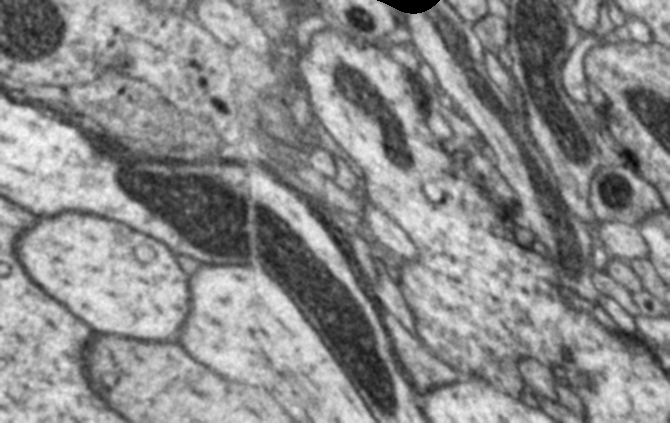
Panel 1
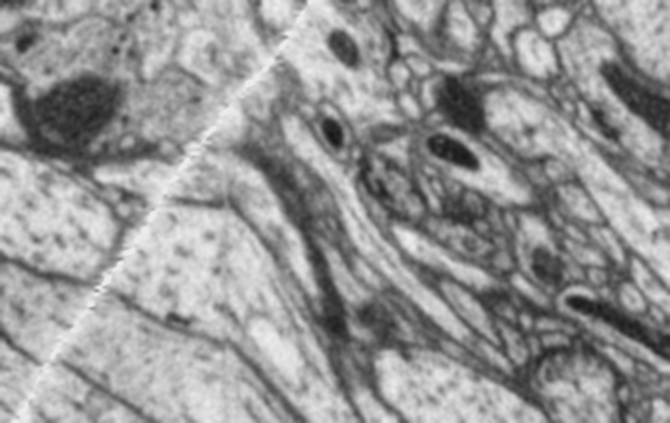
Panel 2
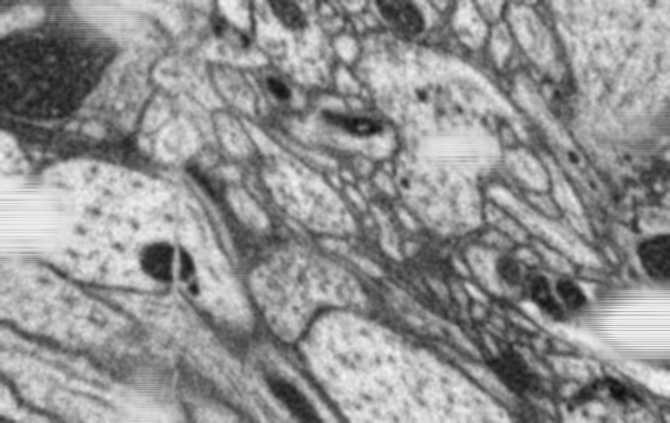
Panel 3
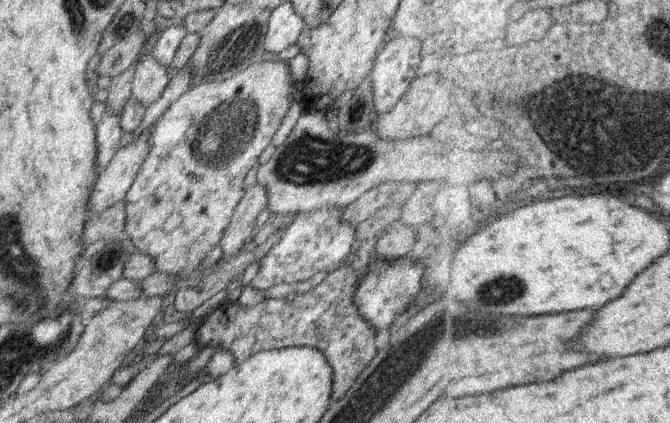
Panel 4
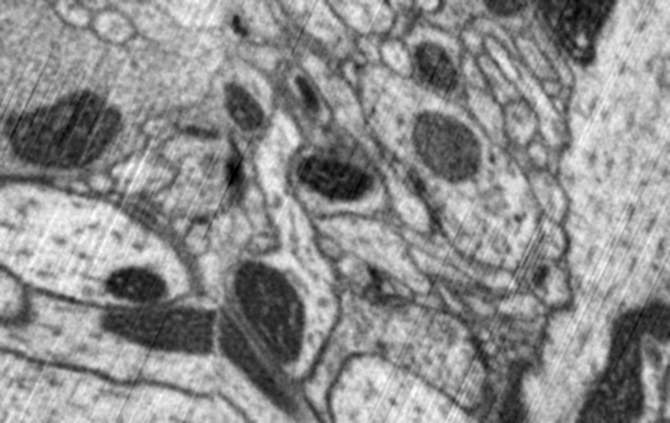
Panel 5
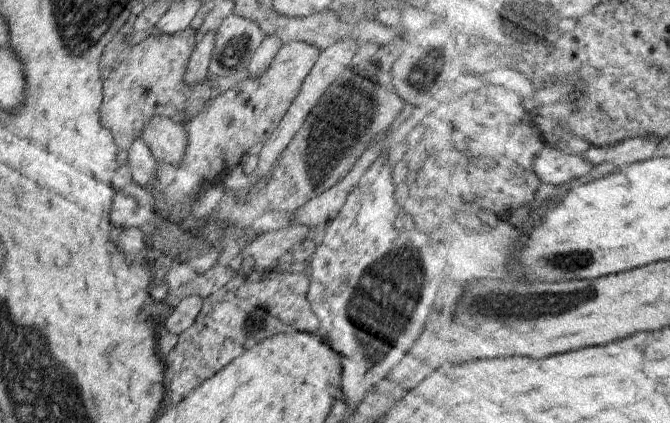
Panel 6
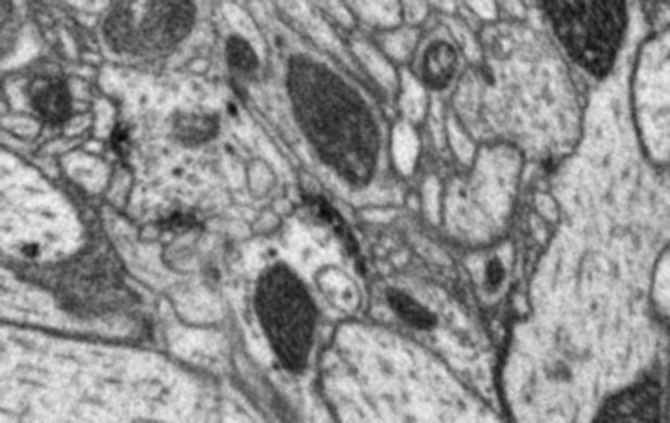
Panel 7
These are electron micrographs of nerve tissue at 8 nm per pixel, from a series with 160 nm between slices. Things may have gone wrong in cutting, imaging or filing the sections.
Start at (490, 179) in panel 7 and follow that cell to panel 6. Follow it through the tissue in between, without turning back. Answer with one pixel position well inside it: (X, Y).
(165, 141)

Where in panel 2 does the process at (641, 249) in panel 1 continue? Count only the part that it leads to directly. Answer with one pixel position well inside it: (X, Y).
(573, 195)

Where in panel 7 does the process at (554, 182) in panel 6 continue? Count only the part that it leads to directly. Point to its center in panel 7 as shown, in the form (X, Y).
(90, 175)

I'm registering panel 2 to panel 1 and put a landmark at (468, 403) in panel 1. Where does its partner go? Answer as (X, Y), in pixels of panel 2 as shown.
(433, 374)

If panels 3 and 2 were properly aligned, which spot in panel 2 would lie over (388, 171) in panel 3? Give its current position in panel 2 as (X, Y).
(436, 192)

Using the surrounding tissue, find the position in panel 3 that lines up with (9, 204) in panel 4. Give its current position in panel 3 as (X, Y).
(616, 170)

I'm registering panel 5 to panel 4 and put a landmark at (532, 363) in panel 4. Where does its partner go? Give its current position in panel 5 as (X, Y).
(131, 367)

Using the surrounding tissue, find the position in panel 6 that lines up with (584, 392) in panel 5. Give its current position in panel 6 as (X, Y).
(78, 362)

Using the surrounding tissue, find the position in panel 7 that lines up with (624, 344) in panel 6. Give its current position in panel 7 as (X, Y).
(45, 344)

